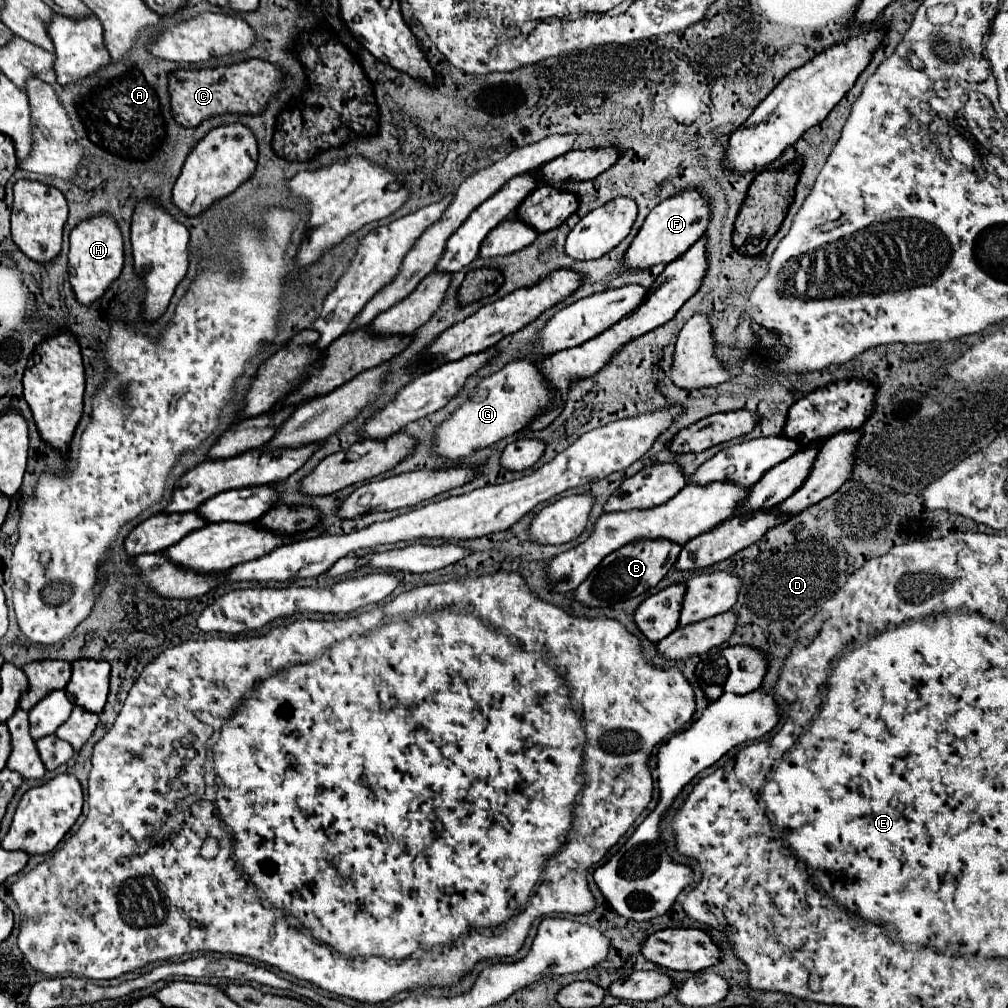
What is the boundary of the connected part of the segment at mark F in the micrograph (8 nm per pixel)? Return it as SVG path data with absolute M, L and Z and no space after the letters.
M692 189L682 191L682 193L662 201L658 207L654 207L648 213L648 217L646 217L644 225L640 227L638 235L634 237L632 245L626 249L620 271L644 271L654 265L672 263L704 235L708 217L710 217L710 209L706 205L706 199L698 191L692 191Z

